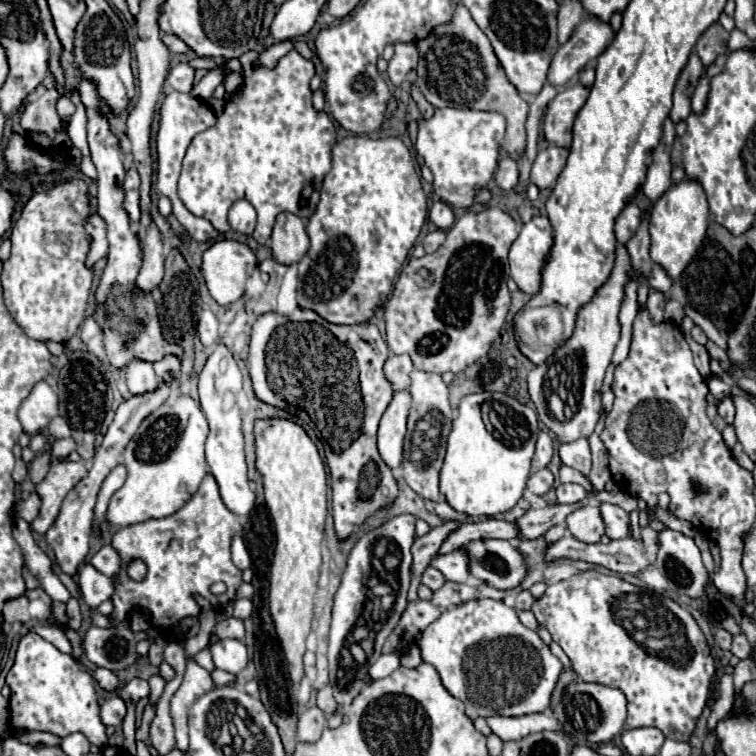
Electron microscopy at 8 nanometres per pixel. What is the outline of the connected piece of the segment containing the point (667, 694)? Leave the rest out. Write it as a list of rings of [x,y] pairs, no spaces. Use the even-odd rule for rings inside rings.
[[[584,571],[584,573],[572,575],[568,581],[558,581],[554,585],[548,585],[546,593],[534,601],[532,613],[536,615],[538,623],[544,625],[552,633],[552,639],[570,657],[572,669],[578,673],[582,681],[602,683],[602,685],[618,687],[620,691],[624,691],[628,699],[626,729],[656,727],[668,739],[690,741],[696,729],[696,723],[702,711],[706,709],[708,695],[710,695],[710,681],[716,673],[716,665],[714,665],[708,645],[704,645],[704,653],[700,653],[700,641],[706,641],[706,639],[700,627],[696,625],[694,617],[684,607],[680,607],[676,601],[662,597],[650,589],[630,585],[622,581],[620,577],[602,575],[598,571]],[[616,621],[628,621],[628,633],[624,633],[624,627],[620,627]],[[662,657],[672,657],[672,661],[688,661],[688,657],[692,657],[692,661],[686,667],[678,667],[672,661],[662,659]]]

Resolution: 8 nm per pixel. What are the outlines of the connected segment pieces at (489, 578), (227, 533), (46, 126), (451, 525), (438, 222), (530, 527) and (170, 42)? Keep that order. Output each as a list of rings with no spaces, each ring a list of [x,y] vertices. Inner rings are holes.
[[[478,539],[478,541],[470,541],[468,545],[462,545],[460,549],[464,549],[464,553],[468,553],[468,567],[470,573],[482,581],[486,581],[488,585],[496,587],[496,589],[512,589],[516,587],[524,575],[526,575],[526,567],[522,565],[524,557],[518,553],[518,549],[510,543],[510,541],[500,541],[500,539]]]
[[[212,473],[204,477],[200,489],[174,515],[118,529],[112,537],[112,547],[120,555],[122,567],[120,573],[112,579],[114,611],[110,621],[120,625],[130,619],[132,611],[140,611],[148,615],[152,627],[162,637],[168,641],[174,641],[174,637],[180,639],[182,635],[178,623],[186,617],[198,619],[202,613],[202,607],[192,599],[196,593],[208,599],[214,609],[236,597],[236,589],[242,585],[242,571],[232,563],[230,543],[232,537],[240,531],[240,519],[222,503],[220,489]],[[132,559],[142,559],[148,565],[146,579],[140,583],[126,575],[126,567]],[[216,581],[224,581],[228,585],[228,591],[220,597],[210,593],[210,585]]]
[[[56,88],[44,91],[38,99],[26,103],[20,125],[24,131],[36,131],[36,133],[46,133],[46,135],[54,135],[54,133],[62,133],[66,131],[66,123],[62,121],[62,117],[56,113],[56,99],[60,94]]]
[[[444,521],[442,525],[430,529],[430,533],[426,533],[422,537],[416,537],[416,541],[412,545],[414,563],[412,563],[412,585],[410,585],[410,591],[408,591],[410,601],[418,601],[416,589],[418,589],[422,571],[428,567],[430,559],[438,553],[440,545],[444,543],[444,537],[448,537],[448,533],[454,533],[458,527],[460,527],[458,521]]]
[[[441,200],[438,201],[438,203],[434,203],[432,209],[430,209],[430,221],[432,221],[436,227],[440,227],[440,229],[448,229],[448,227],[452,227],[452,223],[455,222],[452,207],[450,207],[448,203],[442,203]],[[436,207],[442,207],[442,213],[436,213]]]
[[[527,493],[525,499],[530,503],[530,511],[526,511],[518,521],[518,529],[520,529],[520,535],[522,539],[538,539],[542,537],[550,527],[554,525],[564,525],[564,519],[566,515],[570,515],[574,509],[582,507],[586,501],[582,503],[576,503],[576,505],[544,505],[538,503],[538,499],[542,499],[540,496],[533,493]]]
[[[162,35],[162,41],[166,43],[166,47],[172,51],[172,53],[186,53],[188,51],[188,45],[184,41],[180,41],[180,37],[176,35]]]

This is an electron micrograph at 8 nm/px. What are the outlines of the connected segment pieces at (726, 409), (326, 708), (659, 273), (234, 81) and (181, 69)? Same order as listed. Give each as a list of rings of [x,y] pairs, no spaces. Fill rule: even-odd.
[[[728,397],[728,399],[724,399],[720,405],[718,405],[718,415],[728,423],[728,425],[732,425],[732,421],[734,421],[734,403],[732,403],[732,399]]]
[[[326,685],[316,693],[316,705],[324,711],[324,713],[334,713],[338,709],[338,703],[332,697],[332,687]]]
[[[660,265],[652,267],[652,273],[648,275],[648,287],[654,289],[654,291],[660,291],[660,293],[668,293],[670,291],[672,281],[670,281],[670,277],[664,273],[664,269]]]
[[[230,72],[224,79],[224,87],[228,93],[235,93],[243,83],[243,76],[240,72]]]
[[[178,63],[176,67],[170,69],[168,83],[180,93],[190,93],[194,83],[194,69],[188,63]]]

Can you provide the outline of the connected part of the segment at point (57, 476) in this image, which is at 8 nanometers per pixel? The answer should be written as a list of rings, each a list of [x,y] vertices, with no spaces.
[[[50,457],[50,469],[42,483],[36,485],[36,491],[42,499],[40,515],[30,523],[30,529],[34,533],[46,533],[50,525],[56,521],[60,513],[60,505],[64,497],[88,475],[88,469],[84,461],[72,463],[72,461],[62,461],[58,457]]]

